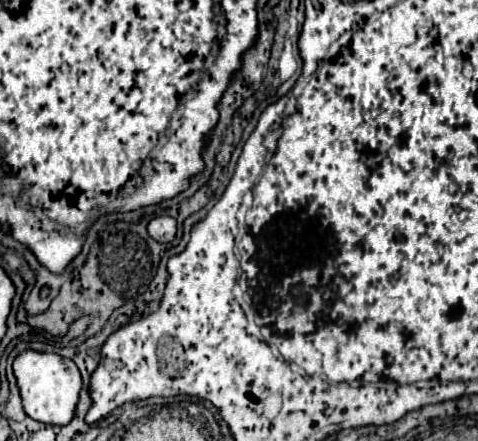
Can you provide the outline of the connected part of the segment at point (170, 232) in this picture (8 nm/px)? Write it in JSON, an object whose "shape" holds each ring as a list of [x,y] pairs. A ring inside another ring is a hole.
{"shape":[[[156,217],[148,223],[148,233],[158,243],[170,243],[176,237],[176,219],[172,217]]]}

